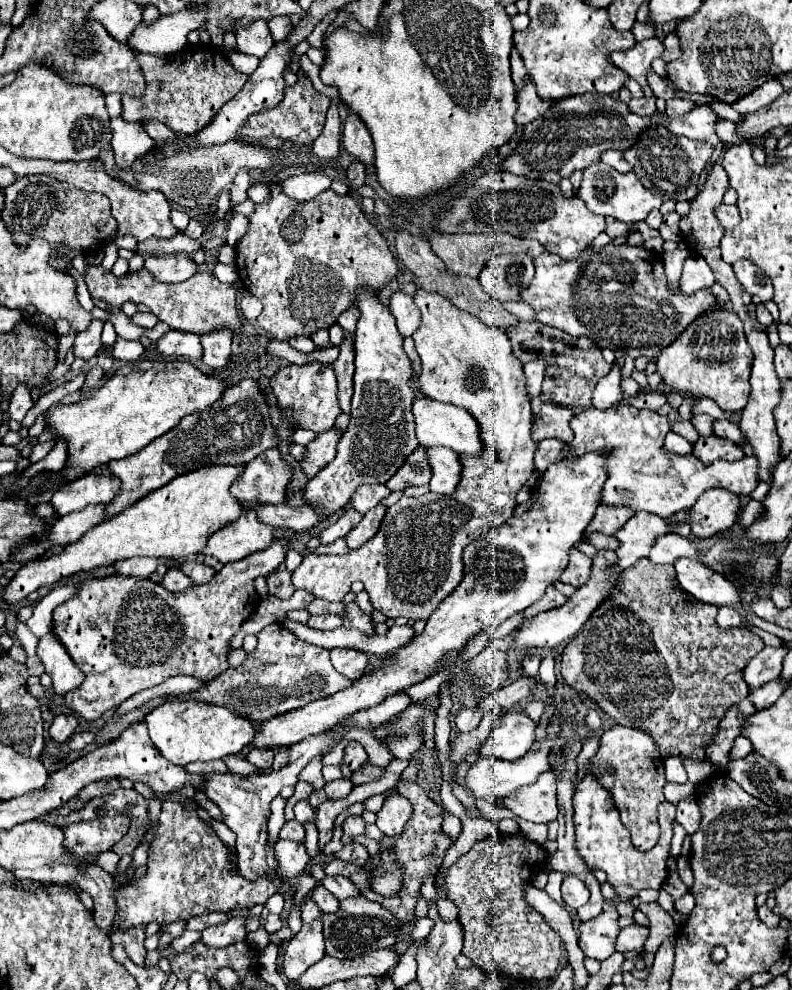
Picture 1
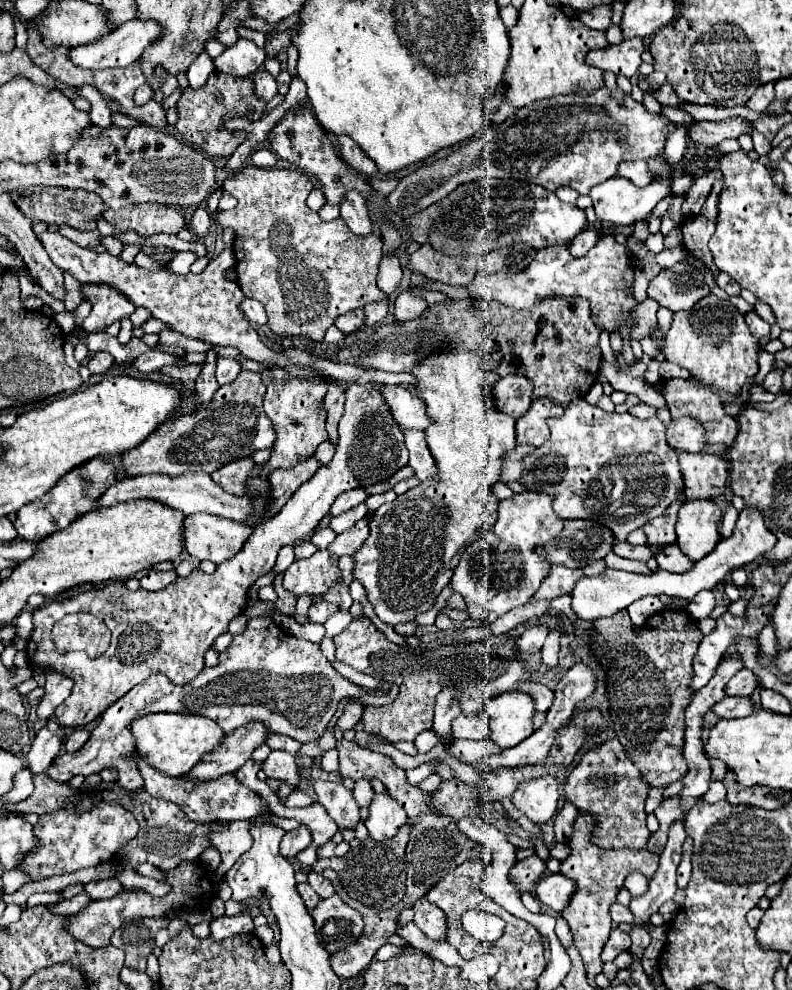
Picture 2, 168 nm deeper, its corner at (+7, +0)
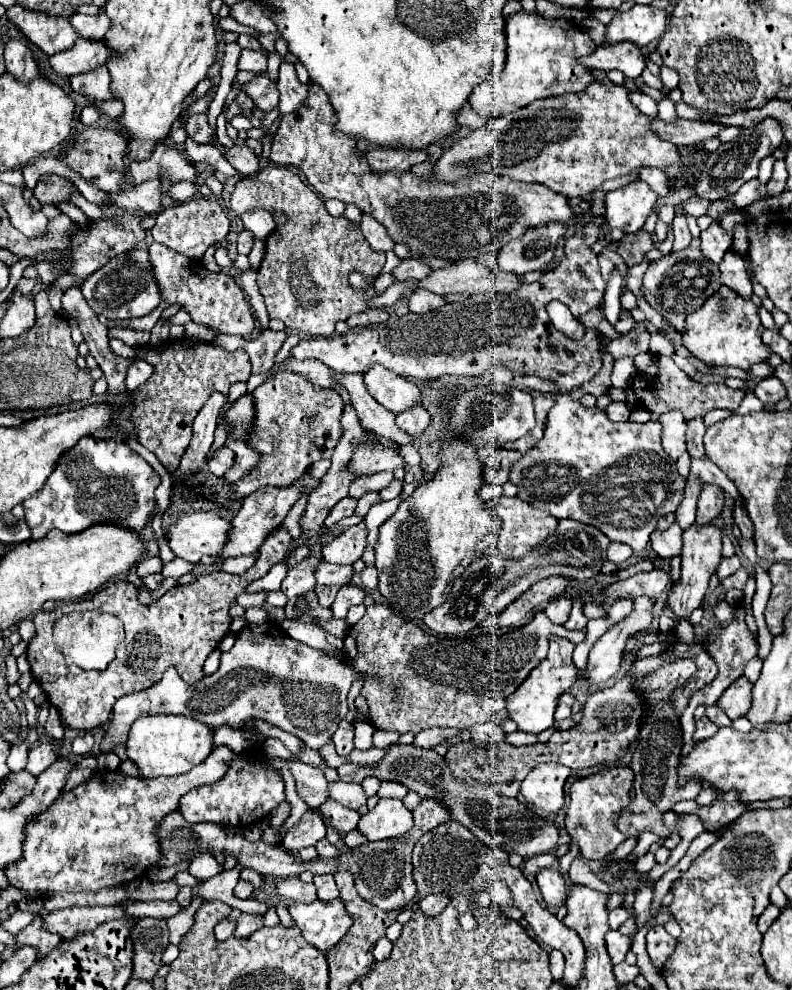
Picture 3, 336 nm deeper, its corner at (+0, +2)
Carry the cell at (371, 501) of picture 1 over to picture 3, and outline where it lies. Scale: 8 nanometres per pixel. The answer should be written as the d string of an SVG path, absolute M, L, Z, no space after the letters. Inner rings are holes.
M346 497L346 499L342 499L342 501L338 501L336 503L336 507L328 513L328 517L326 517L326 527L332 527L332 525L336 525L340 519L344 519L344 517L350 517L352 513L354 513L354 509L356 509L356 499L350 499L350 497Z

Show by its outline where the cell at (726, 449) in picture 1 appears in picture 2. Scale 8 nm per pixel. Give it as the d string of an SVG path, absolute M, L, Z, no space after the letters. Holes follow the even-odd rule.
M679 453L687 499L713 499L725 491L727 461L715 453Z

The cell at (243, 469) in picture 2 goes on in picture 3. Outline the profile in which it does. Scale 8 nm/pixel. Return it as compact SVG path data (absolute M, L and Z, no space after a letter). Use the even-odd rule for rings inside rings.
M220 447L208 457L208 471L216 477L222 477L232 467L232 463L234 463L234 453L228 447Z

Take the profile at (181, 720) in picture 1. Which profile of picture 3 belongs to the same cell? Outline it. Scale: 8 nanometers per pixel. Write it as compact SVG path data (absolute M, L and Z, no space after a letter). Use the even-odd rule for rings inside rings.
M152 715L134 721L128 741L126 755L136 763L140 777L154 779L160 775L184 775L192 767L200 765L212 753L212 731L190 717L182 715Z

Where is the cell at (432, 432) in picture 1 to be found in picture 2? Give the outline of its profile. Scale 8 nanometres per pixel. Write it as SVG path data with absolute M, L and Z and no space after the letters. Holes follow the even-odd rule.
M385 385L381 391L399 427L427 431L427 427L431 425L431 419L425 413L423 401L411 389L403 385Z

